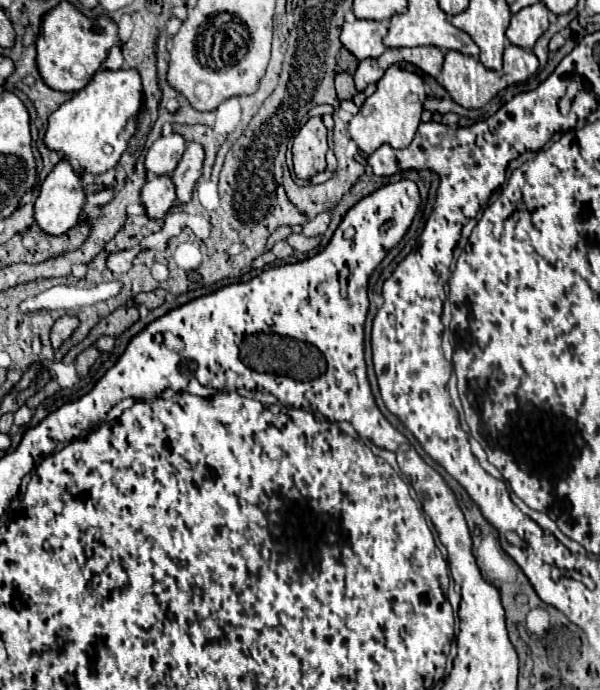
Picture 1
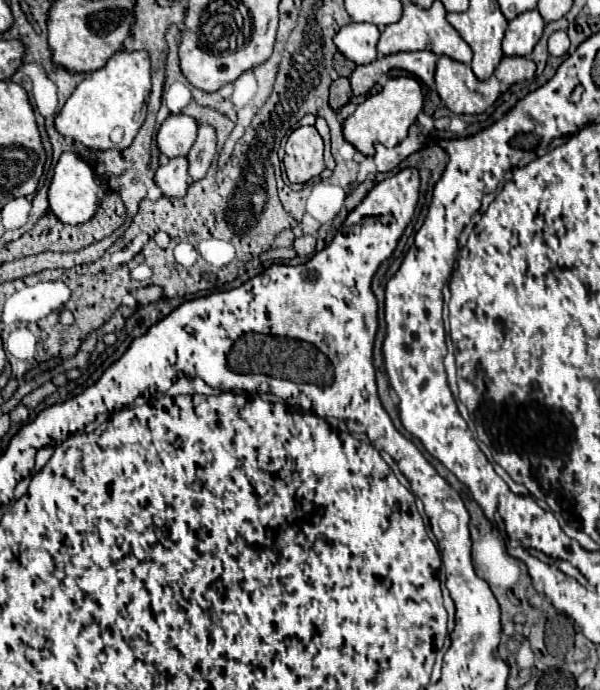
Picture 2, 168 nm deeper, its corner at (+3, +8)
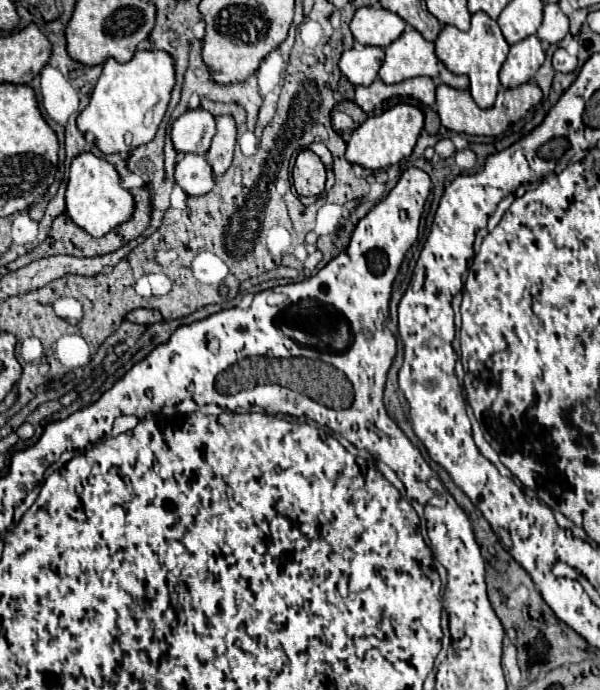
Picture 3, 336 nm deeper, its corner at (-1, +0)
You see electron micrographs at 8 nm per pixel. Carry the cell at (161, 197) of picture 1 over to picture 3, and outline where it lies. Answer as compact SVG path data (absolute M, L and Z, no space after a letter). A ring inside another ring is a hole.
M185 154L175 166L175 180L189 196L207 194L215 186L213 168L205 156Z

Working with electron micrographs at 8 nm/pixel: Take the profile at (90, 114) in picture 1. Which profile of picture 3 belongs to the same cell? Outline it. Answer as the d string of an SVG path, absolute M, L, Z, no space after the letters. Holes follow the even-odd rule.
M139 50L133 60L125 64L109 58L91 94L91 104L77 116L77 128L85 134L93 134L103 154L127 152L147 144L155 138L167 112L173 86L175 62L173 56L163 50Z

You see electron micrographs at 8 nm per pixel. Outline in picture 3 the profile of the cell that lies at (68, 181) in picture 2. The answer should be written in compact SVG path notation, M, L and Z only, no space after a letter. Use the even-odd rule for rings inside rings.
M83 152L71 162L65 200L67 200L67 216L95 238L105 236L121 222L127 222L135 212L135 198L127 188L123 188L121 176L115 170L115 166L105 158L95 156L93 152Z

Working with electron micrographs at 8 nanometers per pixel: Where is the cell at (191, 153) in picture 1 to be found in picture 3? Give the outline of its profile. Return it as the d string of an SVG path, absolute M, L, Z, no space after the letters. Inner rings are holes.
M227 114L227 116L217 118L217 134L207 152L207 160L213 166L215 176L225 174L227 168L231 166L235 136L237 136L237 122L233 122L233 116Z

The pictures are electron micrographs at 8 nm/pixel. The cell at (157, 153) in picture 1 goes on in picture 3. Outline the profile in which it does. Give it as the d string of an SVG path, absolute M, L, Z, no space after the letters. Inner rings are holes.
M195 108L181 114L171 128L171 140L177 152L197 152L207 154L211 140L215 136L215 116L207 110Z

